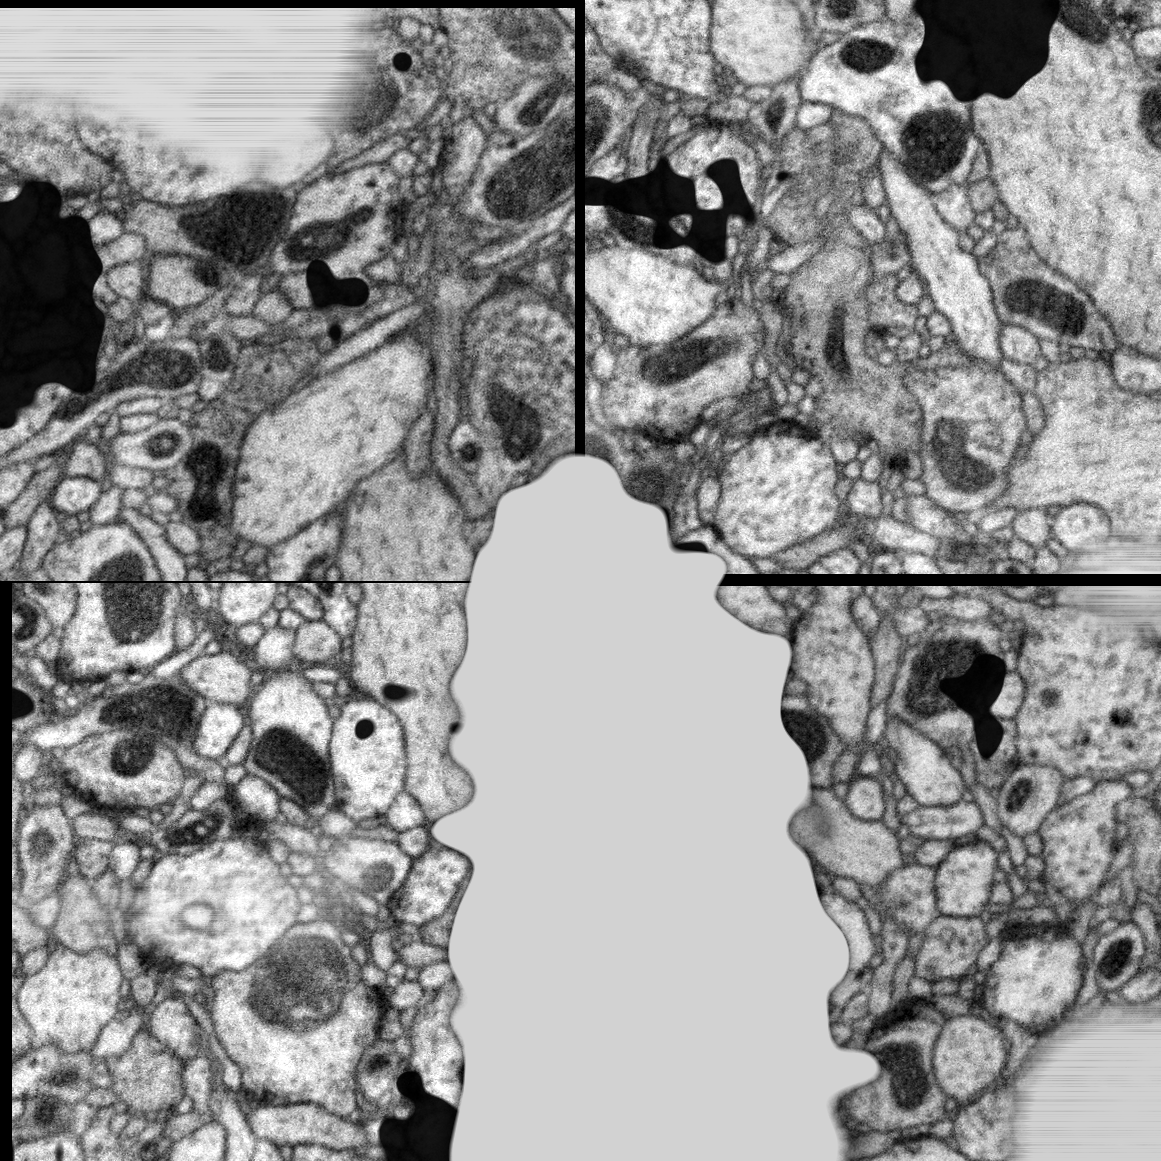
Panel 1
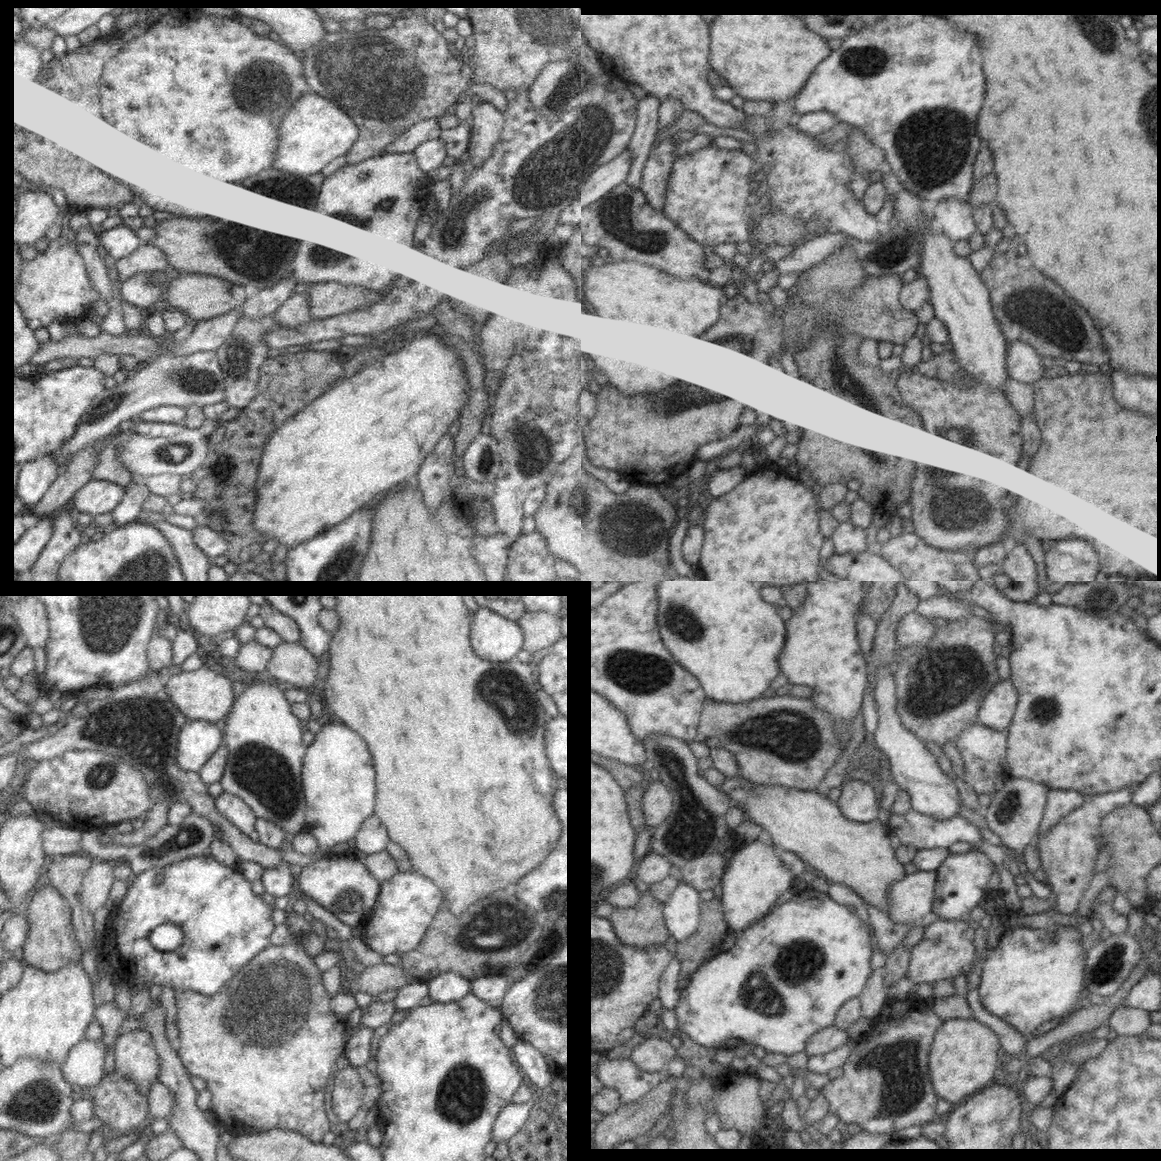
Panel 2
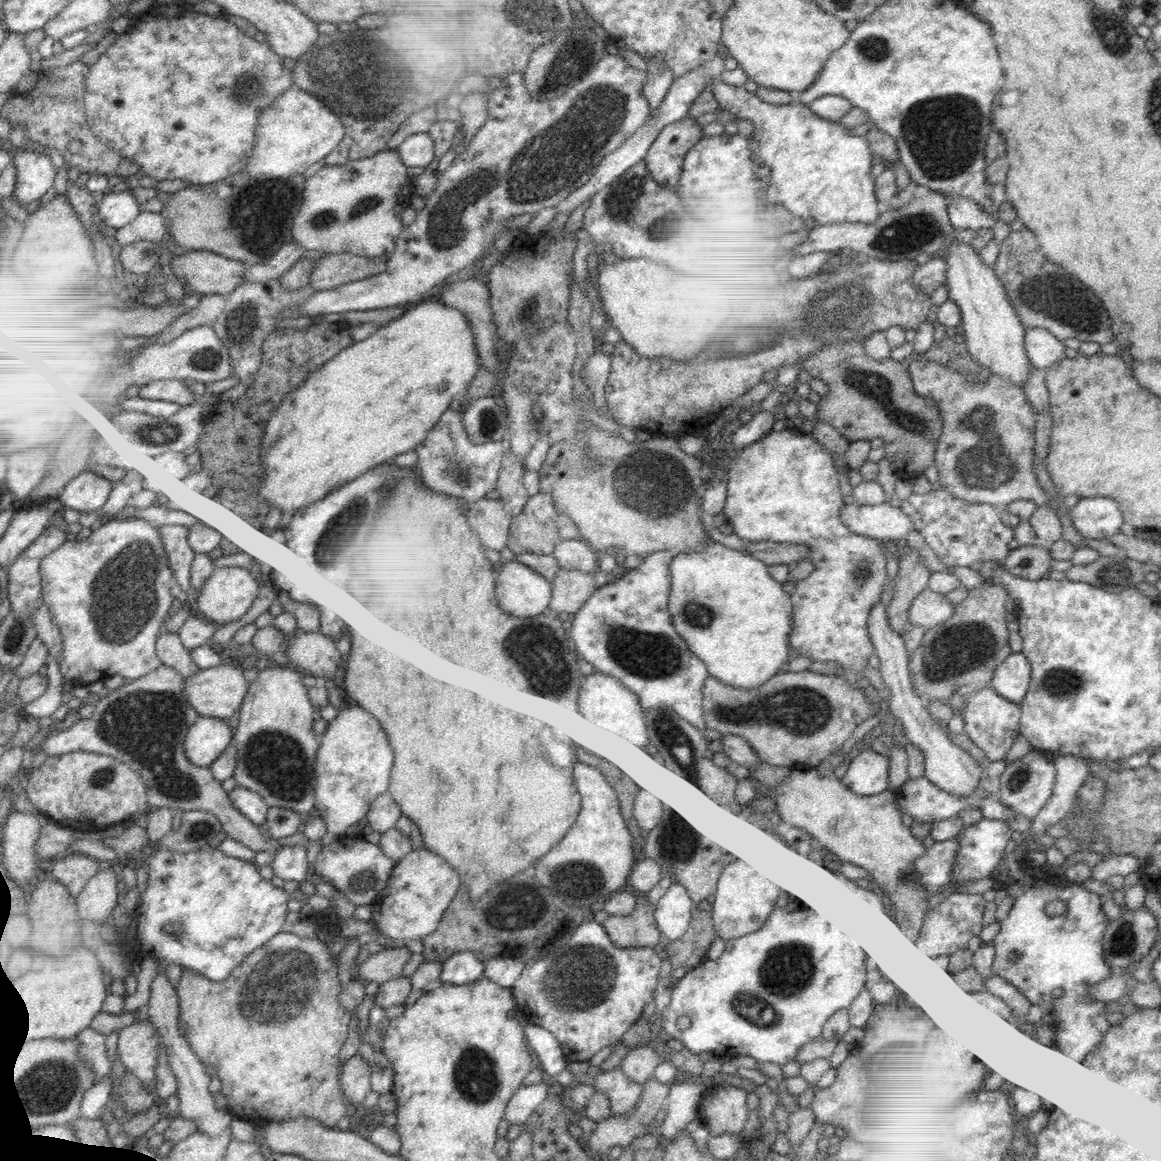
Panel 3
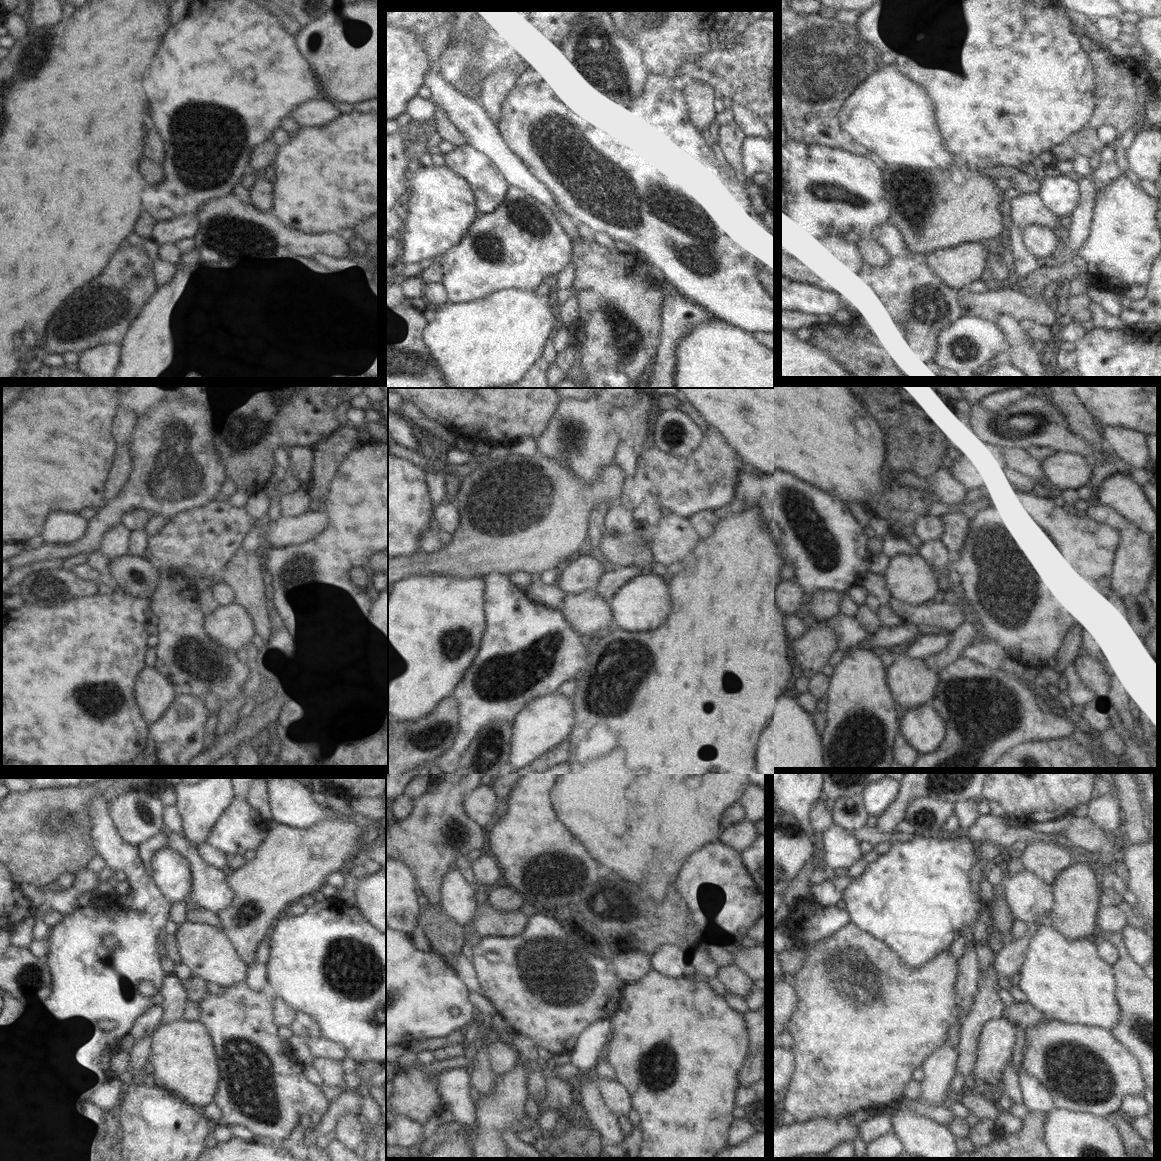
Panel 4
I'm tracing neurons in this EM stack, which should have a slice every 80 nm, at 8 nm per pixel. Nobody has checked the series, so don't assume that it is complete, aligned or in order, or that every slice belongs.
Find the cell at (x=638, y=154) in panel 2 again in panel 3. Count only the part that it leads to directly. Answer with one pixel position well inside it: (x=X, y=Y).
(x=658, y=79)

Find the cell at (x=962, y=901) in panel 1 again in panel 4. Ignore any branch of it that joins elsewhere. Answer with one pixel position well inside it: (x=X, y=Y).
(x=172, y=873)

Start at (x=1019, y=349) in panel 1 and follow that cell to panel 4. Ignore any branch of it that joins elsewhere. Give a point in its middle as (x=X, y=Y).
(x=101, y=363)

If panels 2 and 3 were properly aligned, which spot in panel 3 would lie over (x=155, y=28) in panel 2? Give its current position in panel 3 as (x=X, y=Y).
(x=140, y=33)

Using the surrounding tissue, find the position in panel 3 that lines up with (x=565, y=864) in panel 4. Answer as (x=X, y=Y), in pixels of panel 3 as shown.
(x=571, y=870)

